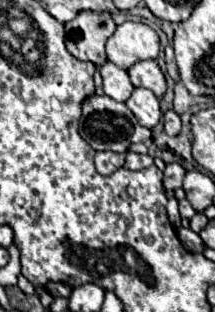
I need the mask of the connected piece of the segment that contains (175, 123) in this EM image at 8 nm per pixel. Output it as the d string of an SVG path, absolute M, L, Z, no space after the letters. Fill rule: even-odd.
M174 110L164 112L162 120L164 120L164 132L166 132L168 136L176 136L176 134L180 134L182 122L180 122L180 116L178 116Z

